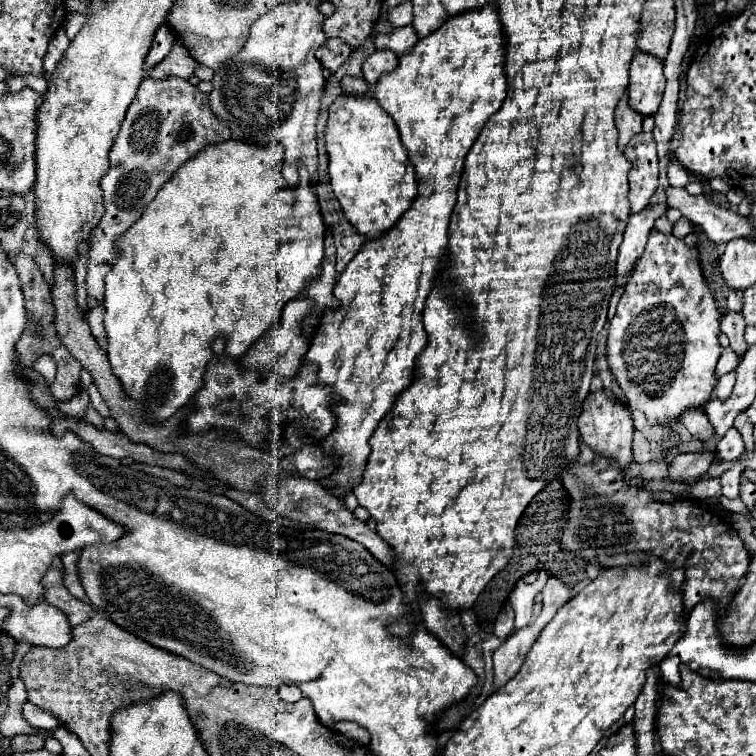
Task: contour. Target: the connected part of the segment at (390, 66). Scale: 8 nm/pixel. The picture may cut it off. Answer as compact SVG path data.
M384 50L384 52L374 52L372 56L368 56L368 60L364 62L364 66L362 66L362 72L364 72L364 80L370 84L370 86L374 86L384 74L390 74L390 72L394 72L396 68L398 68L398 56L396 54L392 54L392 52L388 52L388 50Z

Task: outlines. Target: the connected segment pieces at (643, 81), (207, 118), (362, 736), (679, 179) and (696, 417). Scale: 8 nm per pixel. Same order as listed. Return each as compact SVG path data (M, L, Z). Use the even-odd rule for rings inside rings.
M634 50L628 86L630 106L644 116L656 114L664 96L664 84L664 62L642 50Z
M168 76L166 80L142 80L138 94L126 112L120 134L110 150L110 170L100 182L104 190L106 214L90 236L86 264L88 296L102 302L104 276L118 258L116 238L142 216L144 208L150 204L162 184L168 182L174 172L184 162L192 160L202 148L224 140L230 140L230 128L212 114L208 94L202 94L196 86L178 76Z
M340 722L340 724L336 724L334 728L340 730L342 734L346 734L348 738L360 742L360 744L368 744L368 742L370 742L370 734L368 734L362 726L358 726L358 724L354 724L354 722Z
M678 166L678 168L668 168L668 180L670 180L670 186L686 186L690 182L692 174L684 168L684 166Z
M688 410L682 414L680 422L686 426L686 430L696 438L696 440L710 440L714 438L714 428L708 420L708 416L704 414L704 410Z

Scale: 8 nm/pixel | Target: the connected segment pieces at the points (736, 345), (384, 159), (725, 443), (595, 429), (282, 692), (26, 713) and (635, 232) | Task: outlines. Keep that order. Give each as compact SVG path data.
M726 312L722 316L722 322L720 322L720 330L730 338L730 346L734 348L734 352L738 356L742 356L748 348L748 344L744 342L744 318L740 312Z
M340 94L328 108L326 132L324 132L326 152L328 152L328 174L332 190L352 226L364 234L366 238L376 238L386 232L386 222L394 222L394 206L410 206L416 196L416 176L414 168L410 168L406 148L400 142L394 120L390 120L388 112L382 110L370 94Z
M730 428L724 438L718 442L718 458L720 460L734 460L744 452L744 442L742 434L736 428Z
M594 392L584 400L582 414L578 416L578 432L580 440L594 450L596 456L604 456L608 460L614 460L620 470L626 470L632 464L632 418L626 406L618 400L608 398L604 392Z
M282 685L278 688L277 693L278 696L282 698L282 700L286 700L286 702L296 702L296 700L302 698L300 689L294 685Z
M24 702L24 704L22 704L22 716L24 716L24 720L26 720L30 726L34 726L34 728L38 728L38 730L56 730L56 728L60 726L60 722L58 722L54 716L50 716L50 714L44 712L42 708L34 706L32 702Z
M660 186L650 204L646 206L646 210L642 210L640 214L632 214L624 232L624 240L620 244L620 254L618 254L618 264L616 264L616 272L618 272L618 284L624 284L626 272L630 272L636 264L636 260L640 258L644 246L646 246L646 238L650 234L650 230L654 228L654 222L664 216L666 212L666 188L668 186Z

